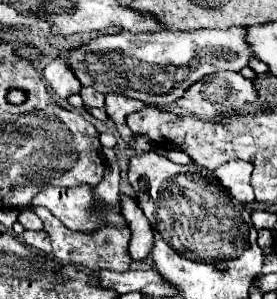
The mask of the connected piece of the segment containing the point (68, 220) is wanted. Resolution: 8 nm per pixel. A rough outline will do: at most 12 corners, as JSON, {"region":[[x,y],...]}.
{"region":[[94,186],[38,192],[18,222],[40,230],[36,208],[48,208],[66,228],[90,234],[126,228],[118,208],[100,202]]}

